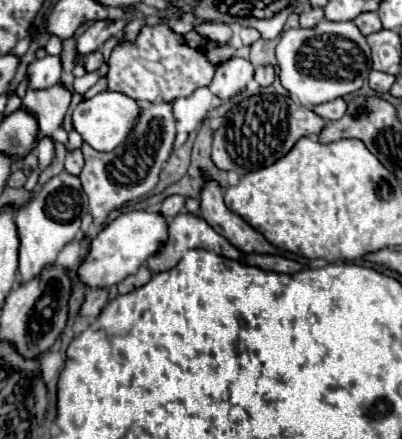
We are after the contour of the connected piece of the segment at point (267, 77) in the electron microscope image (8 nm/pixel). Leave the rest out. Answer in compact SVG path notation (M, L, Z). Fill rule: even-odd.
M263 65L263 67L257 67L255 69L255 81L261 85L261 87L267 87L271 85L275 79L275 71L271 65Z

